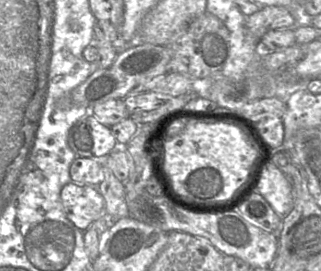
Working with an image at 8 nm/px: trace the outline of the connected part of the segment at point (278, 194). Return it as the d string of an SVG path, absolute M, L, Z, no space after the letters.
M271 161L261 172L256 193L262 195L281 217L292 208L290 186L283 173Z

